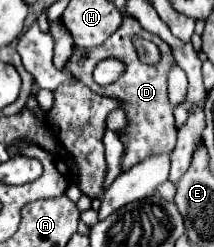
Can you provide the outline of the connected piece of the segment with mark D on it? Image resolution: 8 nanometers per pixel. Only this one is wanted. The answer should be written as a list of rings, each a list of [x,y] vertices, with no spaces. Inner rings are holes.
[[[127,17],[123,19],[123,25],[99,47],[95,49],[89,49],[89,51],[81,51],[77,49],[71,59],[67,61],[67,67],[65,71],[69,75],[73,75],[75,79],[83,81],[89,89],[93,89],[95,93],[99,95],[107,95],[107,97],[115,97],[115,99],[121,99],[125,105],[125,113],[129,117],[129,127],[127,131],[121,135],[121,141],[125,145],[125,155],[123,155],[123,171],[133,167],[135,163],[143,161],[145,157],[149,155],[155,155],[155,153],[171,153],[173,147],[175,147],[175,119],[173,119],[173,107],[171,103],[167,101],[167,69],[173,65],[173,55],[169,51],[169,45],[163,45],[163,41],[151,33],[147,33],[139,21]],[[133,37],[141,37],[141,39],[149,39],[153,41],[157,47],[159,47],[159,53],[161,53],[161,59],[157,65],[145,65],[139,55],[137,55],[137,49],[133,45]],[[107,57],[117,57],[121,59],[127,69],[123,73],[121,79],[117,79],[115,83],[107,85],[107,87],[99,87],[95,81],[93,81],[93,69],[97,65],[97,61],[101,59],[107,59]]]

